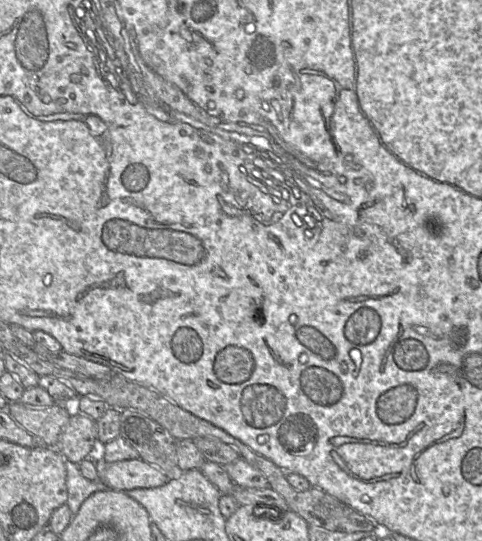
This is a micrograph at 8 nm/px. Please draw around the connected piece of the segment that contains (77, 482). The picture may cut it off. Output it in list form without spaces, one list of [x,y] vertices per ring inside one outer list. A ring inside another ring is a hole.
[[[65,460],[67,501],[73,516],[78,512],[83,501],[97,491],[107,489],[107,486],[100,480],[89,480],[85,478],[78,467],[78,464]]]

